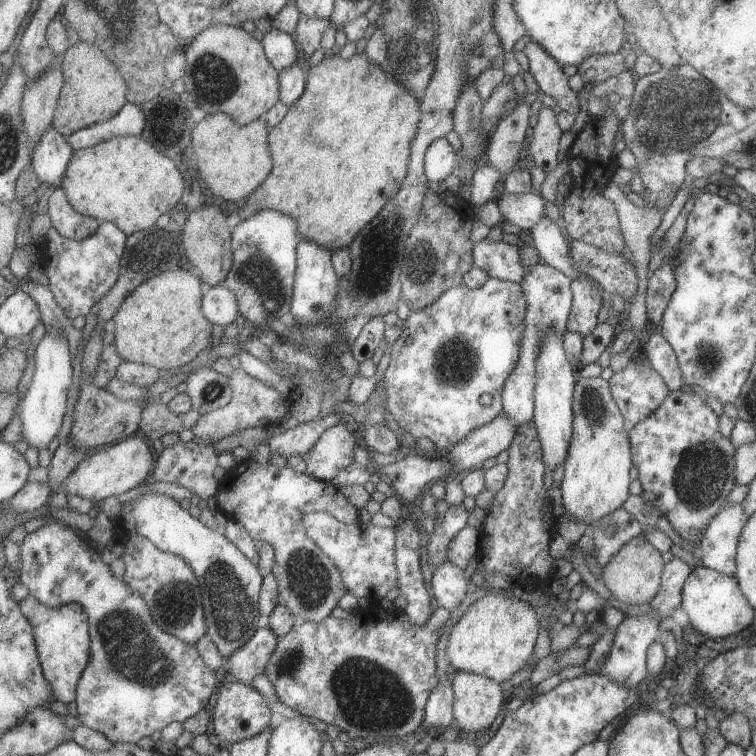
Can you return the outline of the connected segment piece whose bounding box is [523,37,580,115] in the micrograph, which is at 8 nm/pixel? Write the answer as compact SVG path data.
M528 37L525 40L523 52L528 57L529 72L538 83L540 92L552 96L562 110L576 115L580 103L568 85L569 78L562 71L563 68L537 42Z

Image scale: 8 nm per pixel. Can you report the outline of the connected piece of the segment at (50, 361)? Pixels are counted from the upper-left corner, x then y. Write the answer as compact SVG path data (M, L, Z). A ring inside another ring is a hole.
M56 325L46 330L45 337L36 348L36 371L31 386L22 402L21 418L24 424L24 444L46 448L58 435L66 435L69 423L66 422L70 388L74 384L73 350L67 332Z

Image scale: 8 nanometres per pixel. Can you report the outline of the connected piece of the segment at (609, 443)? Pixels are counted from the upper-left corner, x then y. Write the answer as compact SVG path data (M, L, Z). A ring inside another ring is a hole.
M580 378L575 384L573 394L573 435L570 441L567 459L564 463L565 473L561 485L563 494L563 505L566 509L566 516L573 516L575 522L585 523L592 526L598 519L614 512L622 507L624 501L630 496L628 486L630 484L631 442L626 431L626 420L620 412L611 395L610 383L602 378Z

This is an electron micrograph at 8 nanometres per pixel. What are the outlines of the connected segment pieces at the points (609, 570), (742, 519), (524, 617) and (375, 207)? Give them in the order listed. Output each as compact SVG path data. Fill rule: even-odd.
M644 533L632 537L620 550L610 559L603 568L603 580L608 590L622 603L628 605L646 604L656 596L661 585L661 574L665 567L662 553L658 551Z
M730 503L713 516L701 534L699 544L699 556L704 567L735 576L737 546L747 518L743 503Z
M490 590L475 600L454 624L447 656L456 670L478 673L501 684L526 664L535 651L539 632L539 616L532 604Z
M365 50L356 53L351 59L342 58L340 54L332 55L310 70L308 90L298 103L290 107L288 116L280 123L280 126L272 132L272 152L276 152L276 172L266 180L266 184L254 193L254 200L258 208L270 206L276 210L282 210L286 214L299 220L300 234L302 238L316 241L331 251L350 249L352 243L359 238L359 234L366 228L383 210L388 203L400 194L404 181L407 179L411 162L411 146L419 130L419 122L423 116L422 100L414 91L411 91L403 82L400 82L393 74L390 74L381 64L378 64Z

